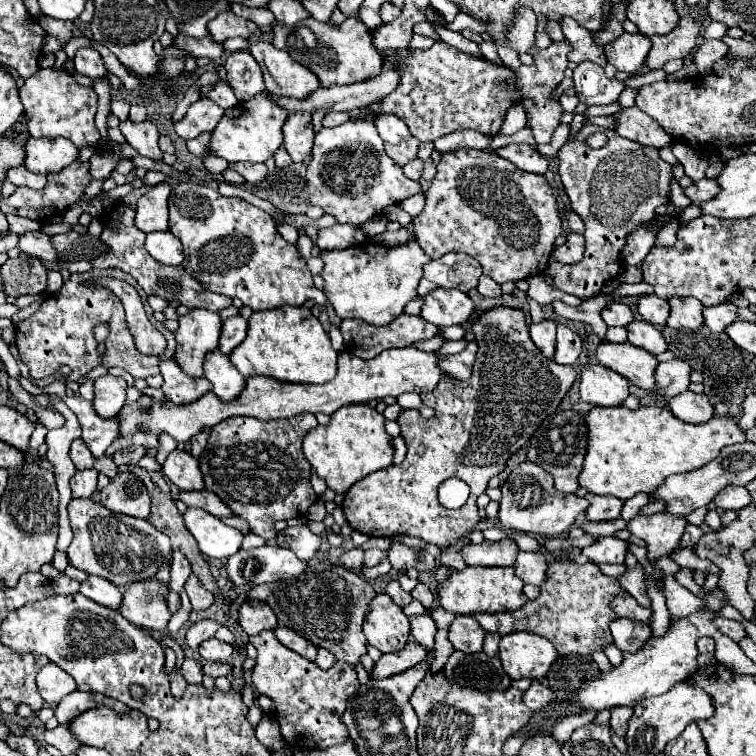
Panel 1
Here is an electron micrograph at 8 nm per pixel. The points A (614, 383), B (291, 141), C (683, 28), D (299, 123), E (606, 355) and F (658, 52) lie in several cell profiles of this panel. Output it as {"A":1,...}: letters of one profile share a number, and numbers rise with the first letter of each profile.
{"A":1,"B":2,"C":3,"D":2,"E":4,"F":3}

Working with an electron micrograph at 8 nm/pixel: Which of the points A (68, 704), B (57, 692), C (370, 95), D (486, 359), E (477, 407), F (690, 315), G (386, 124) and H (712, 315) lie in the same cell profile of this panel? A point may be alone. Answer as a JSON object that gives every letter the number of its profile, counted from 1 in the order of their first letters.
{"A":1,"B":2,"C":3,"D":4,"E":4,"F":5,"G":6,"H":7}

